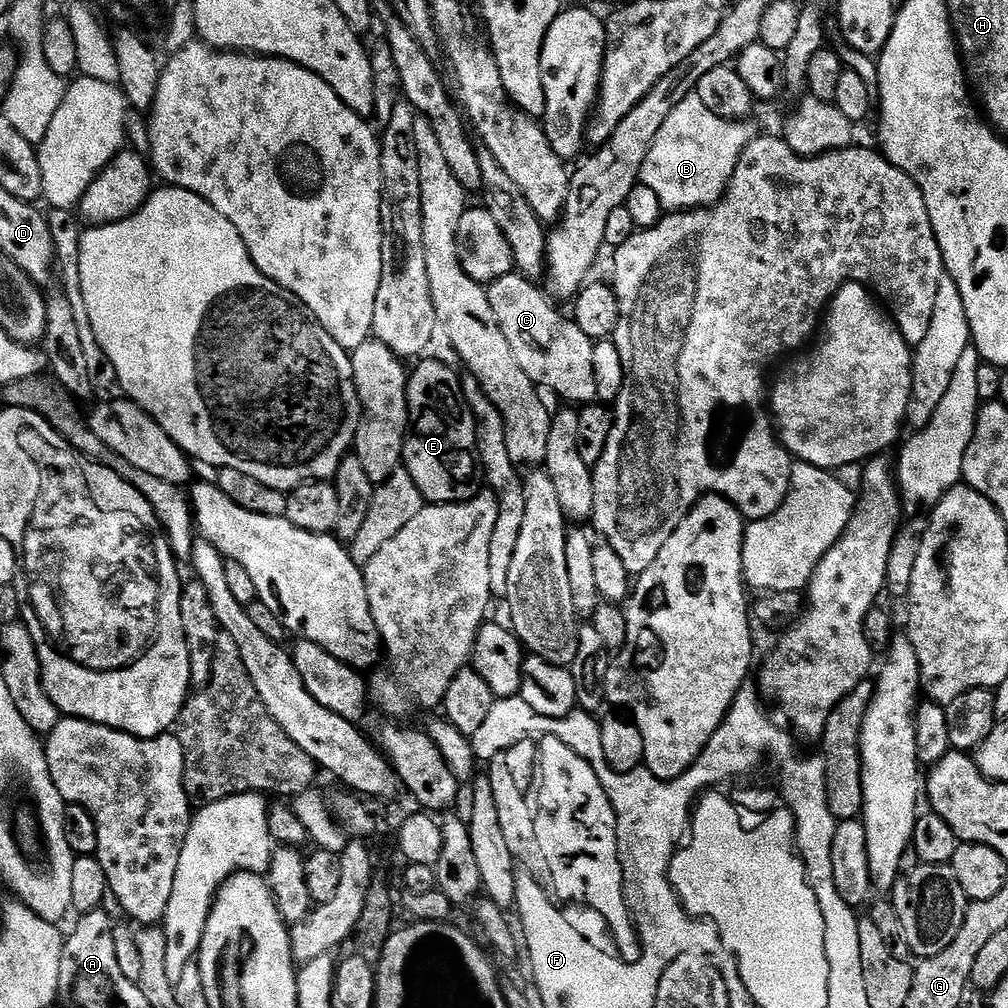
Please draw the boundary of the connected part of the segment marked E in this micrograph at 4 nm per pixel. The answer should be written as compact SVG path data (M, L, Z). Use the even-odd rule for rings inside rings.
M423 360L408 377L408 430L404 434L402 464L428 504L459 504L473 495L472 479L478 476L476 421L464 402L461 377L456 377L440 360Z

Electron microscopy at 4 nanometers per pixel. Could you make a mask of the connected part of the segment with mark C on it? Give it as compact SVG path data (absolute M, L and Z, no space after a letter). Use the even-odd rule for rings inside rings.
M515 270L487 285L487 290L494 318L498 318L498 326L502 334L506 334L506 342L510 342L510 350L514 350L518 366L526 370L533 384L557 392L562 399L569 400L569 405L591 405L597 399L594 342L589 336L582 334L582 330L578 330L576 321L565 313L564 317L556 309L559 307L539 283L527 280Z

